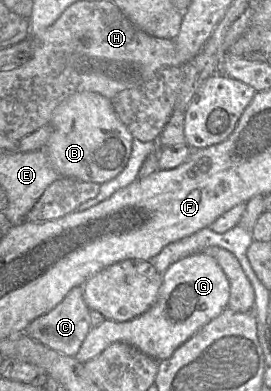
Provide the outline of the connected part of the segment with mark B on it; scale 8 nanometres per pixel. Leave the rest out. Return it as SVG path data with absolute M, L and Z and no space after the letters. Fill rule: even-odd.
M81 91L64 99L54 110L50 126L51 135L45 151L52 166L61 177L102 184L115 178L128 163L132 151L133 136L117 116L112 99L97 92Z

